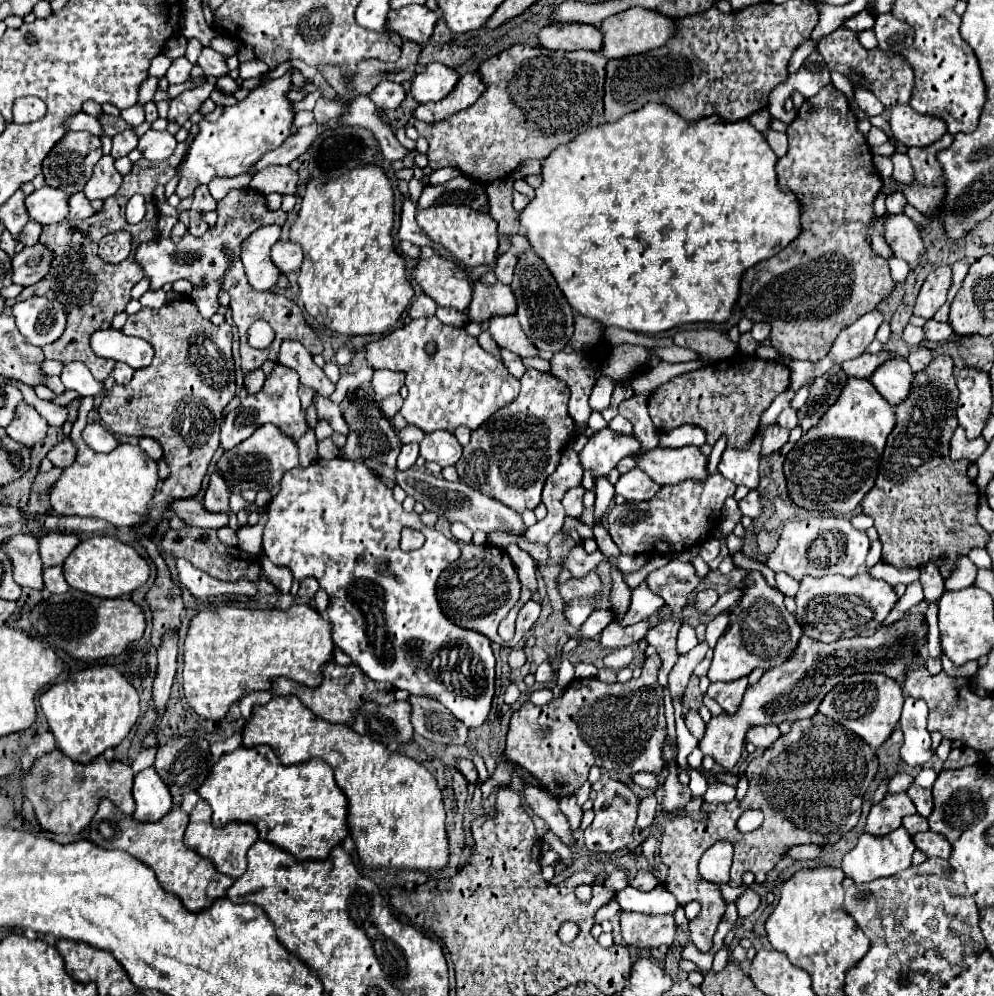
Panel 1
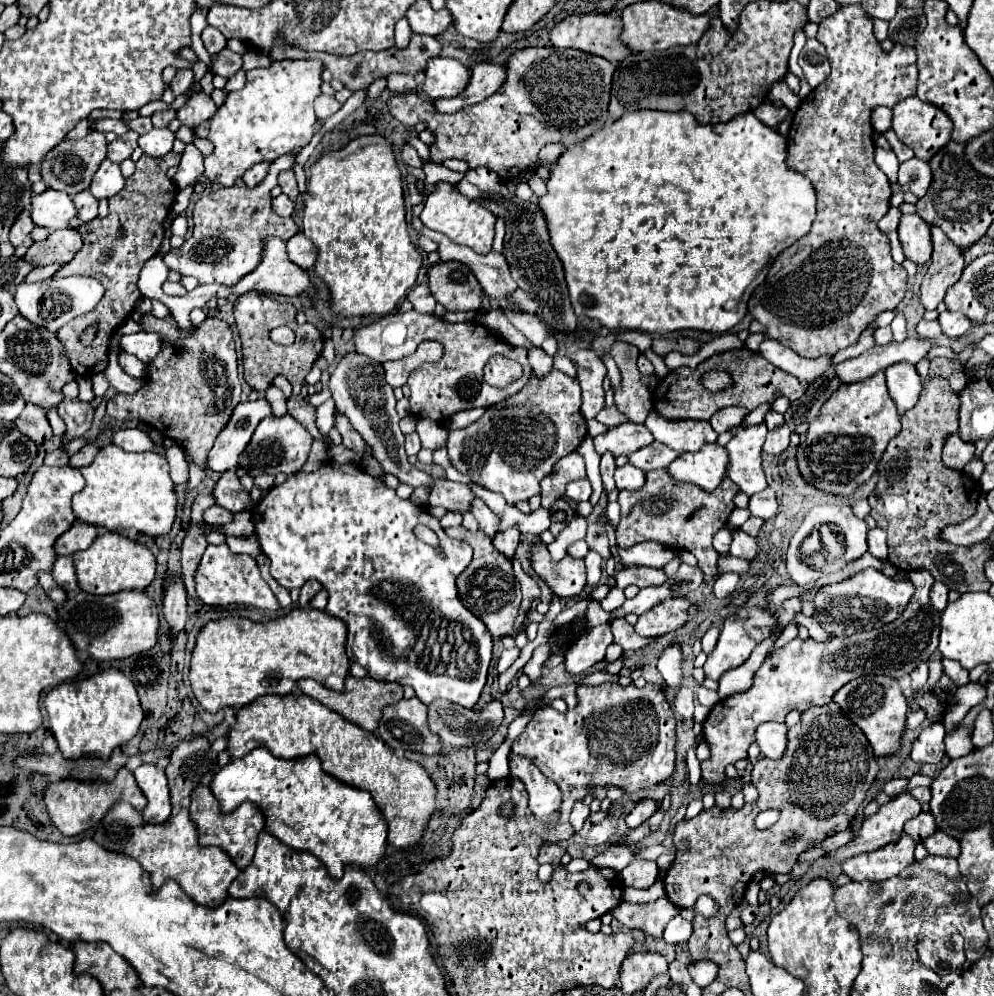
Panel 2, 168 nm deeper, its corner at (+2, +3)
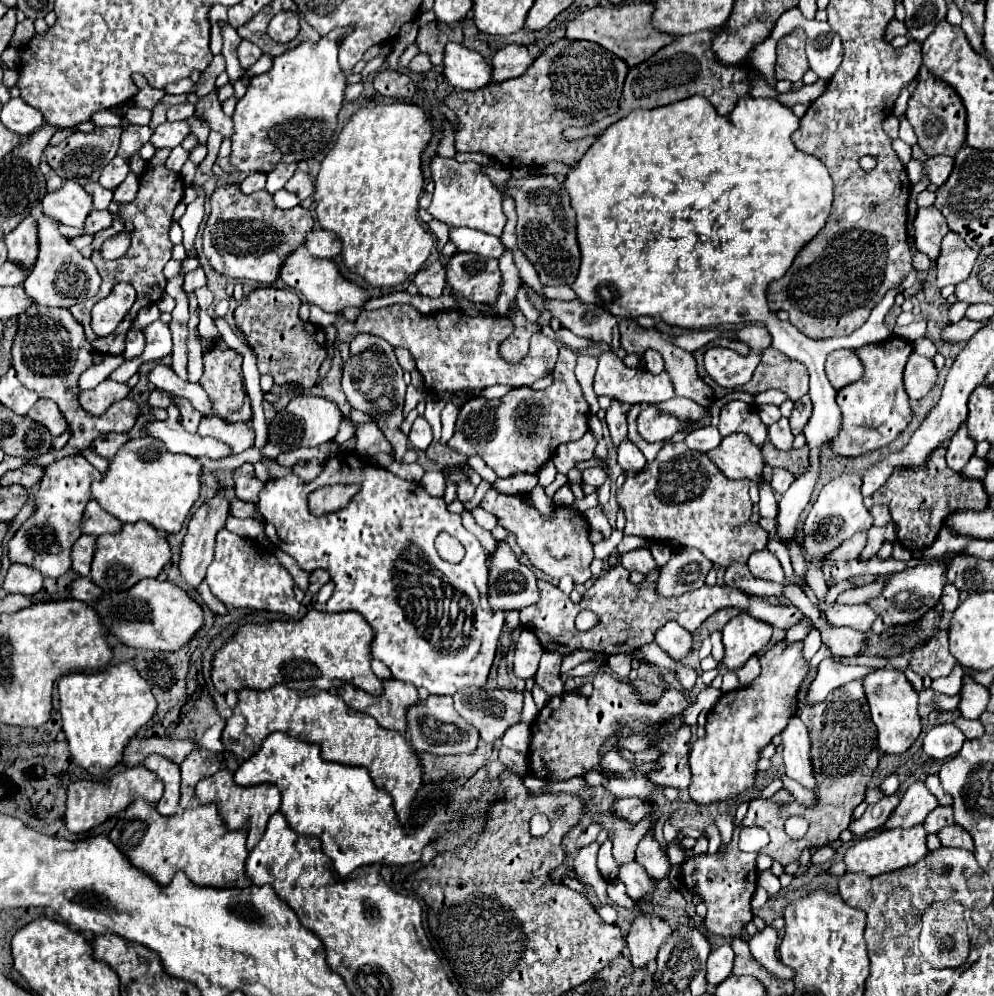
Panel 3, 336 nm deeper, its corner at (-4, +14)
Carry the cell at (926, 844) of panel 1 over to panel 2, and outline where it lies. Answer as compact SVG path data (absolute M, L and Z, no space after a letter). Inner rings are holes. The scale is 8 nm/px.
M936 831L924 841L924 847L930 855L942 855L942 857L958 857L960 855L960 843L952 839L950 835L944 835L944 831Z

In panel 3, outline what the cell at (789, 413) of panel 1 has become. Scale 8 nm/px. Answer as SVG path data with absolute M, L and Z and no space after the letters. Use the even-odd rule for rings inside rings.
M764 404L764 406L760 406L760 408L758 408L758 414L760 414L760 418L762 418L762 422L764 422L766 426L778 422L780 416L782 416L782 414L780 414L780 408L778 408L776 404Z

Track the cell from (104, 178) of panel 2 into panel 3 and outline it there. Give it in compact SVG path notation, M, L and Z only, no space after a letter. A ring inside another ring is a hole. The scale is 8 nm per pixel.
M116 154L114 160L110 160L110 164L102 170L102 176L100 176L98 182L100 182L104 188L114 190L114 188L118 188L118 186L126 180L128 174L130 174L130 168L128 168L128 164L126 164L126 158L124 158L122 154Z

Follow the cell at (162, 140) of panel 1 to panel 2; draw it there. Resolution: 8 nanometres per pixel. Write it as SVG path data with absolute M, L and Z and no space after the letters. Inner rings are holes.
M152 129L146 135L142 135L138 139L140 149L150 155L150 157L162 157L166 153L172 151L172 143L174 143L174 133L170 129Z

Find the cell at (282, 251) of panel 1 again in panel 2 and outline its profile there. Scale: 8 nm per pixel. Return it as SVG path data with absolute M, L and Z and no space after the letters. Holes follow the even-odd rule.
M302 233L288 239L288 257L302 269L312 269L316 263L316 247L312 241L308 241Z

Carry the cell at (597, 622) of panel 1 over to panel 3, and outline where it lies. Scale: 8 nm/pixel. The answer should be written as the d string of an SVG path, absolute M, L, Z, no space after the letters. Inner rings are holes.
M682 548L672 554L668 564L660 568L660 576L656 580L658 596L682 596L690 590L698 590L704 586L706 574L714 568L706 556L694 548Z

